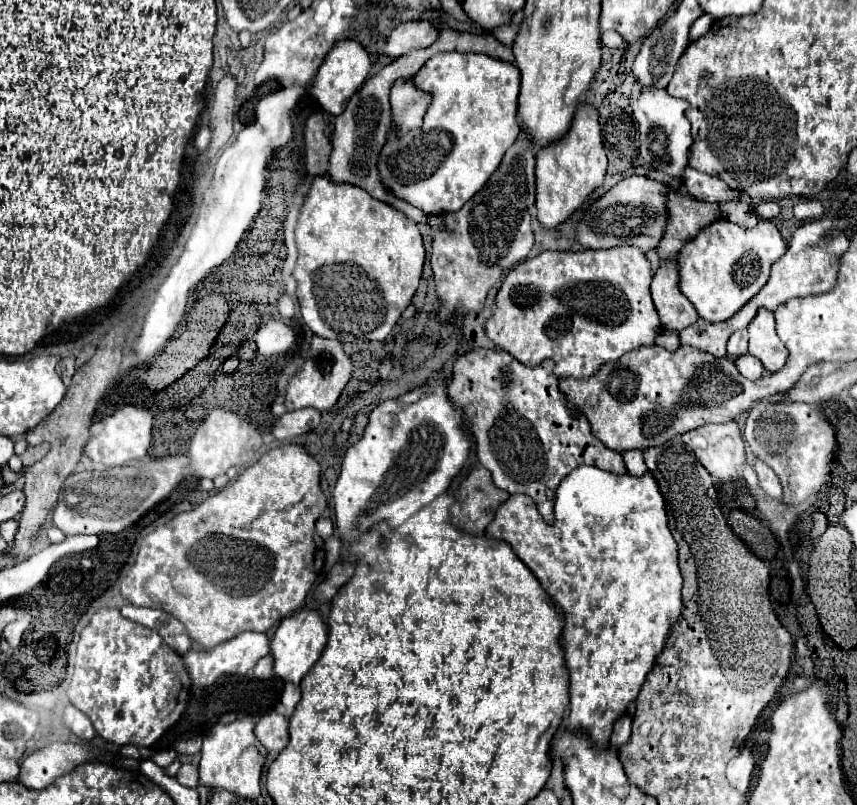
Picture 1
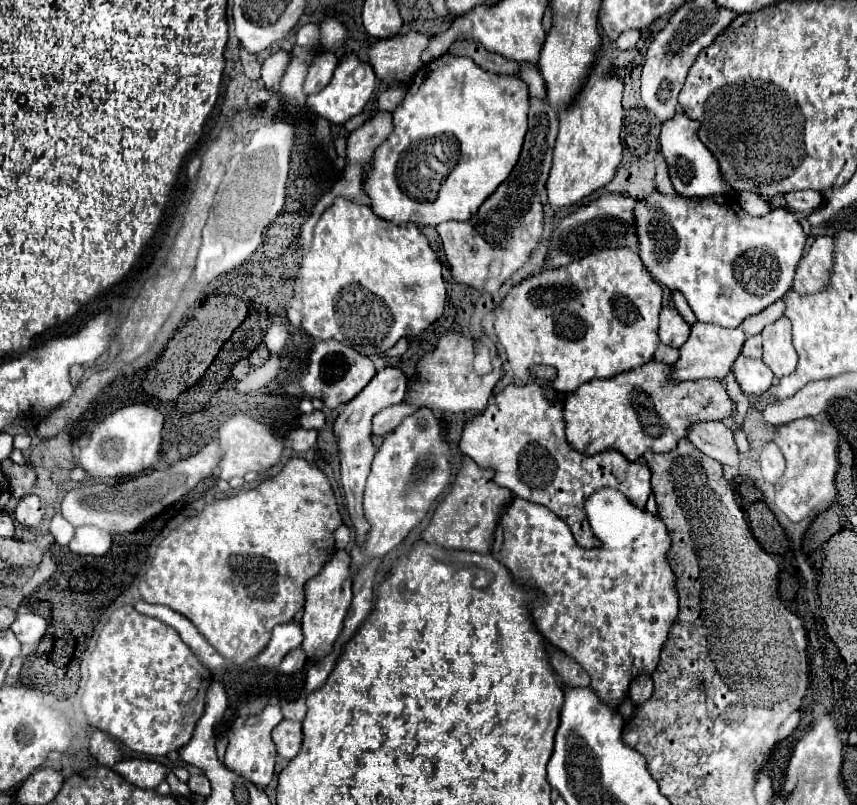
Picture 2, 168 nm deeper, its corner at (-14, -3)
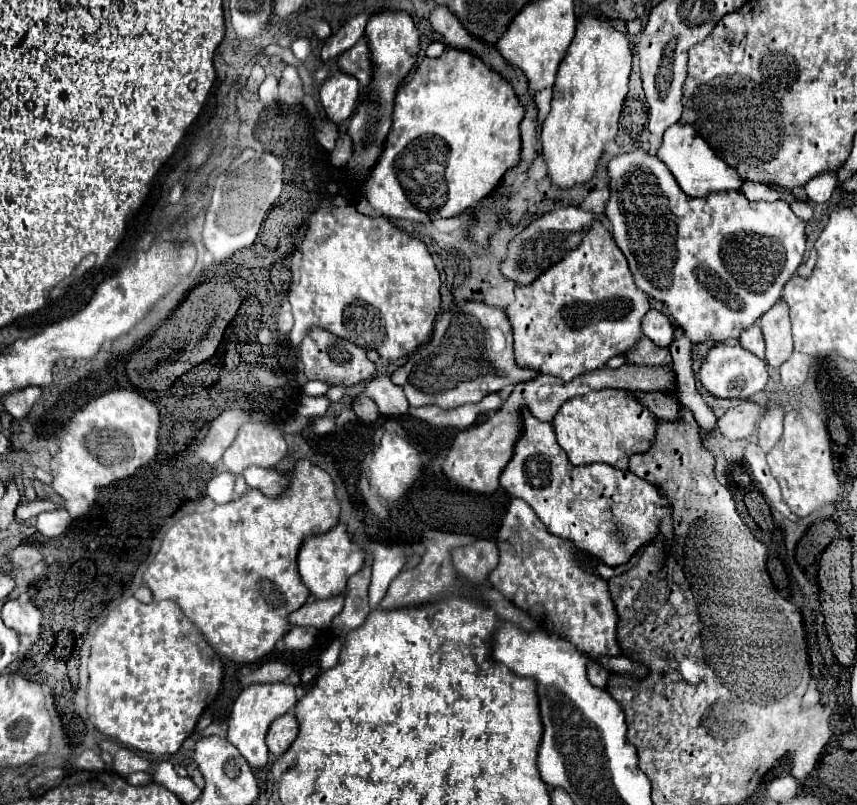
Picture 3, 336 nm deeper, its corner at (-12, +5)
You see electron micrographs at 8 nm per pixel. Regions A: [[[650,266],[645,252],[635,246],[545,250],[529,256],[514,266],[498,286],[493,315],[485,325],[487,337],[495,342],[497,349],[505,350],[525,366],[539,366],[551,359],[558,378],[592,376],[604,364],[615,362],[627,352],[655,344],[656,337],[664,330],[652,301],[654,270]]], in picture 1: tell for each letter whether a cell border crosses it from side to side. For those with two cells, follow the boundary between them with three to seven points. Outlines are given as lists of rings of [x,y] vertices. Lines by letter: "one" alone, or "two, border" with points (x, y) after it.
A: one

